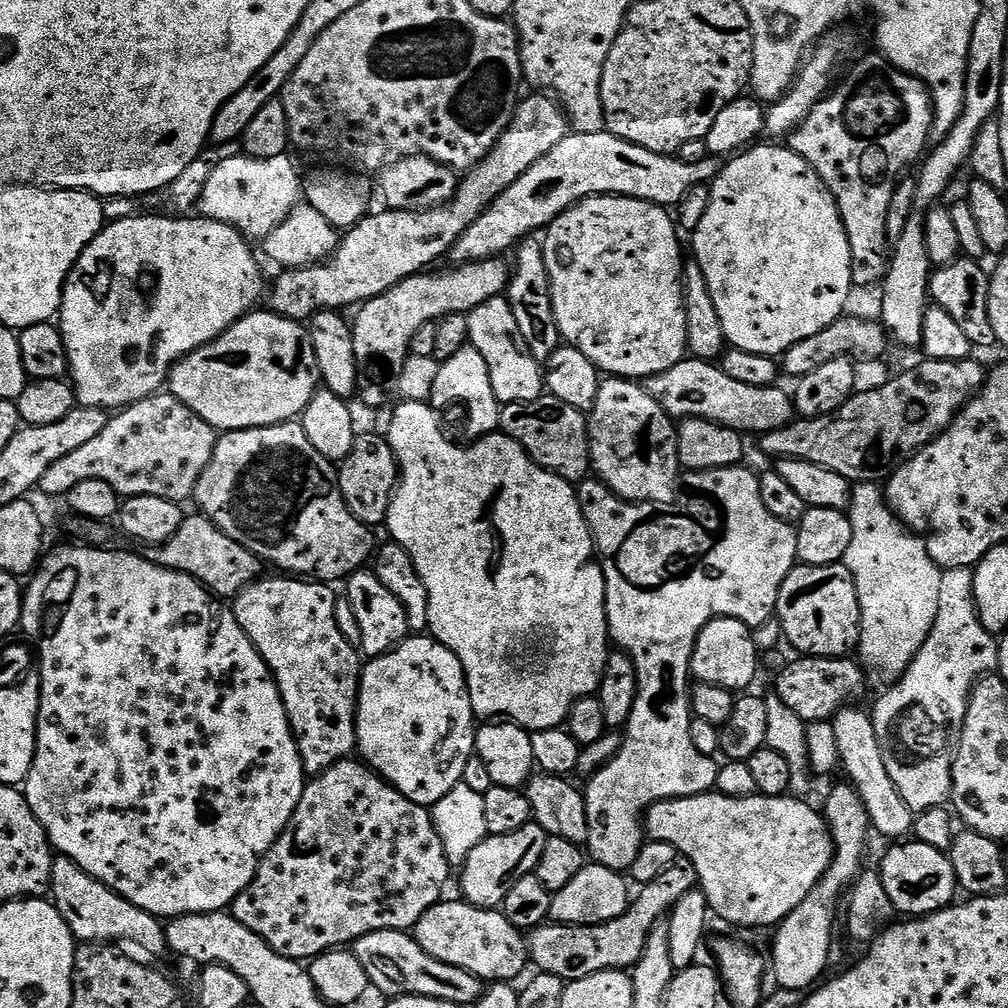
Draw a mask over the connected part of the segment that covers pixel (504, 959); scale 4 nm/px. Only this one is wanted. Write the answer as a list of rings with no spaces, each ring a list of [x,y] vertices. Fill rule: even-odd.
[[[441,899],[422,918],[418,918],[414,935],[418,946],[430,954],[430,958],[438,958],[438,962],[446,962],[450,966],[458,966],[470,974],[474,974],[485,982],[516,982],[524,972],[524,967],[529,967],[528,942],[525,933],[515,928],[504,916],[503,911],[494,908],[475,908],[463,899]]]

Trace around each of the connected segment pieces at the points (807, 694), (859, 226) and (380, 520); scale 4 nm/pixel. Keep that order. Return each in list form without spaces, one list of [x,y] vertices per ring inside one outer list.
[[[801,655],[800,660],[785,663],[779,669],[776,676],[776,688],[774,695],[798,718],[805,722],[828,722],[837,712],[841,711],[855,696],[864,692],[865,669],[852,658],[833,658],[830,656],[805,656]]]
[[[875,55],[862,57],[856,65],[853,63],[847,69],[849,72],[845,71],[839,77],[835,87],[816,103],[814,111],[786,140],[787,147],[798,153],[820,175],[836,199],[842,226],[850,242],[852,283],[857,289],[879,285],[888,273],[890,241],[886,234],[886,210],[890,210],[890,198],[901,175],[899,172],[904,164],[915,165],[925,155],[932,135],[932,96],[928,87],[890,64],[884,55]]]
[[[361,431],[354,446],[350,446],[350,454],[346,454],[346,458],[339,461],[338,479],[342,498],[350,514],[354,514],[358,522],[369,526],[383,525],[388,519],[396,485],[400,483],[400,463],[396,461],[396,455],[387,435],[380,433],[379,436],[376,432]]]

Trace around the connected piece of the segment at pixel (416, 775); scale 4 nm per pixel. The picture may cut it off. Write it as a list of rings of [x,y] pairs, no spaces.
[[[409,635],[394,651],[371,657],[363,665],[360,697],[356,700],[356,747],[363,763],[410,798],[410,802],[437,804],[455,784],[463,781],[466,762],[476,751],[477,727],[462,662],[431,635]]]

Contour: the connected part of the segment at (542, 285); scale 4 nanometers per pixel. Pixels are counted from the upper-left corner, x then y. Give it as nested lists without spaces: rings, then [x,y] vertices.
[[[536,238],[521,240],[515,249],[514,255],[516,255],[516,264],[514,260],[514,267],[511,269],[506,289],[506,298],[510,302],[510,310],[514,310],[514,318],[518,318],[518,326],[522,329],[522,338],[526,338],[526,346],[530,346],[530,354],[534,354],[536,361],[543,366],[547,364],[550,354],[554,354],[554,350],[561,347],[562,341],[558,330],[558,322],[554,318],[554,302],[550,294],[550,274],[546,270],[541,241]]]

